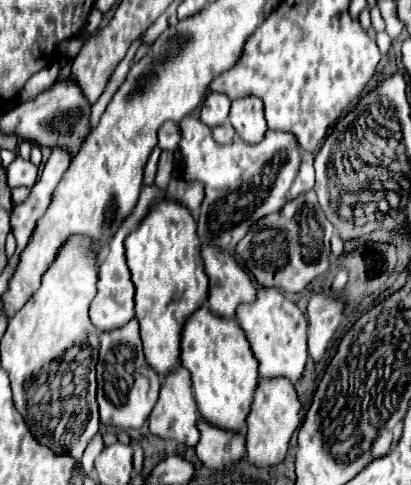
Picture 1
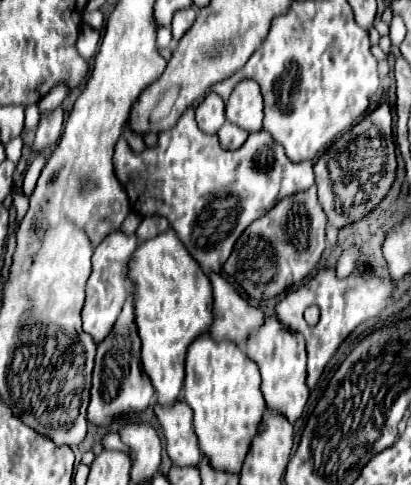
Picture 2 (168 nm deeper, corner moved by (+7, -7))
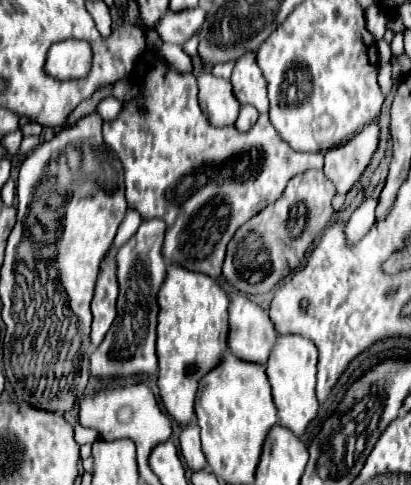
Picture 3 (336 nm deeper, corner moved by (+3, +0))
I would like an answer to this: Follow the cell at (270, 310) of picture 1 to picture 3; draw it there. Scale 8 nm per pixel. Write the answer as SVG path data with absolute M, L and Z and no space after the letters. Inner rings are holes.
M277 336L277 348L267 360L267 376L273 388L273 400L279 412L279 426L291 430L295 436L303 436L309 422L315 420L319 402L315 398L315 374L317 374L317 348L311 340L301 336Z

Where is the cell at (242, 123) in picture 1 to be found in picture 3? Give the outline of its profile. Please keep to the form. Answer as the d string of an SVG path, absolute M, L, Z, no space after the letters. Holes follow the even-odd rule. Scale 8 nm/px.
M245 52L241 58L237 58L231 74L231 84L233 94L237 94L241 104L253 104L261 114L269 110L267 80L257 64L255 52Z

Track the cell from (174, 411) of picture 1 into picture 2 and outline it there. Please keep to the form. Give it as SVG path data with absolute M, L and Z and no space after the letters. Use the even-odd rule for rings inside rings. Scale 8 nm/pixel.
M179 399L179 403L175 401L169 407L157 403L153 409L165 437L167 455L171 457L173 465L197 465L201 459L201 451L197 445L197 435L193 431L191 407L183 399Z

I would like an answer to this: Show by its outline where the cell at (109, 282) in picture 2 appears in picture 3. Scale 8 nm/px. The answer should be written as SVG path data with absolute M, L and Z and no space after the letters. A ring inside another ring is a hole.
M115 250L105 256L105 264L101 268L101 276L95 286L95 296L91 302L93 312L93 326L91 326L91 344L97 348L105 338L107 330L115 320L115 300L119 294L117 276L115 276Z

